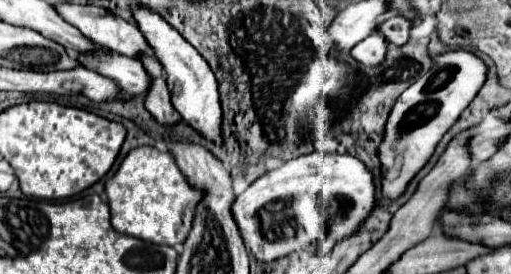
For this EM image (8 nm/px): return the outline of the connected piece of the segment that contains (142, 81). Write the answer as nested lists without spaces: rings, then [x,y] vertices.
[[[95,49],[87,53],[75,53],[75,59],[81,67],[97,71],[103,77],[109,77],[117,83],[117,87],[127,95],[141,95],[147,93],[149,77],[139,65],[137,59],[125,57],[111,49]]]

